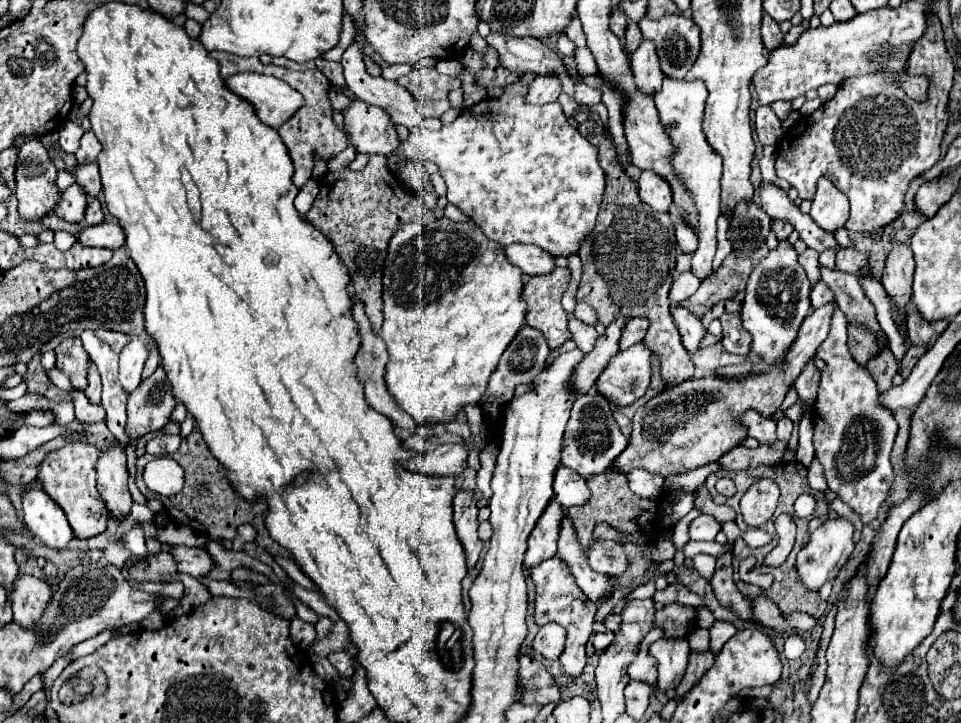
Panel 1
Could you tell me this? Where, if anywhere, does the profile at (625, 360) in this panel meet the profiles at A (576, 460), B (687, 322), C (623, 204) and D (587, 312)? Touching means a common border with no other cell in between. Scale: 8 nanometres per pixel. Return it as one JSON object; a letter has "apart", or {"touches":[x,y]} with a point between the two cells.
{"A":{"touches":[607,398]},"B":"apart","C":{"touches":[649,349]},"D":"apart"}

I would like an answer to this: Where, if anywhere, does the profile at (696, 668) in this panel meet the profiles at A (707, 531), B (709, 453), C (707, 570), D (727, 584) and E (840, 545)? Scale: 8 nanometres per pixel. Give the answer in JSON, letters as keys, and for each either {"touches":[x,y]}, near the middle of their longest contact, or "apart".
{"A":"apart","B":"apart","C":"apart","D":"apart","E":"apart"}

